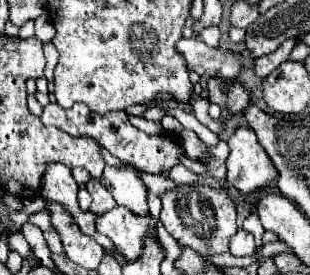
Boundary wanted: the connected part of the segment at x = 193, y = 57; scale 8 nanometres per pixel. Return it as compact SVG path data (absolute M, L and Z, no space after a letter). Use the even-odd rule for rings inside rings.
M181 39L175 49L185 57L187 67L199 75L209 77L239 77L243 63L241 57L229 49L209 47L199 39Z

